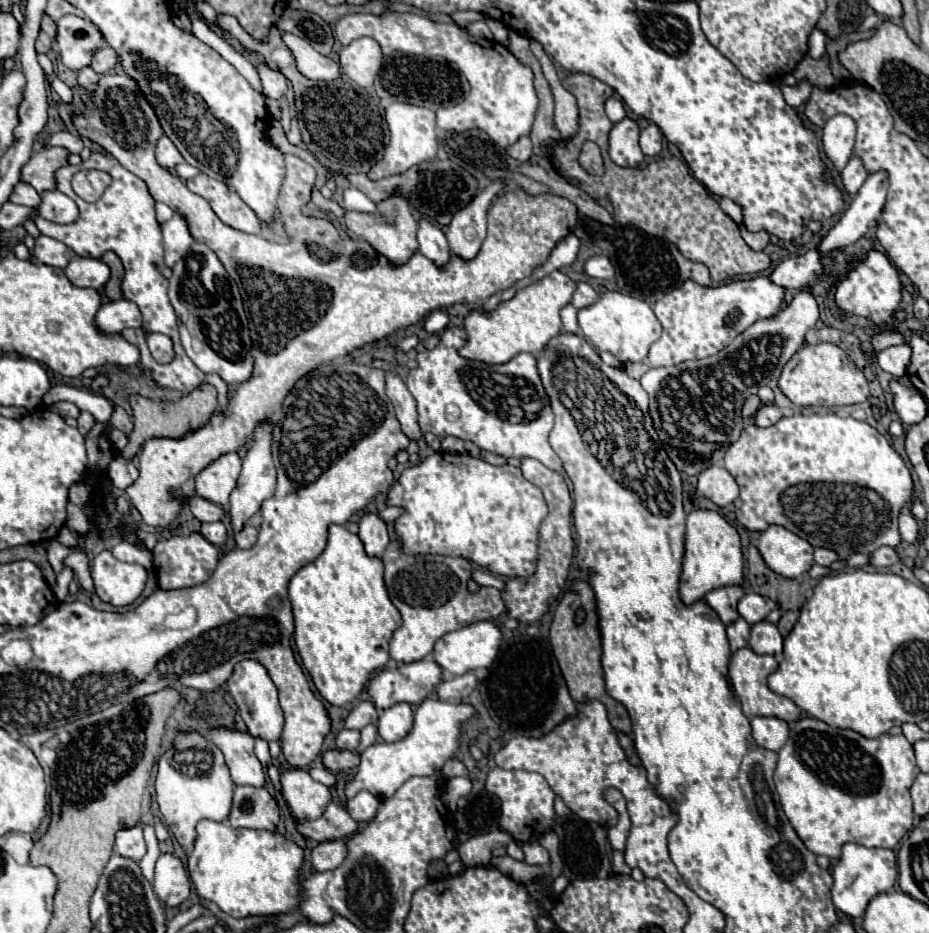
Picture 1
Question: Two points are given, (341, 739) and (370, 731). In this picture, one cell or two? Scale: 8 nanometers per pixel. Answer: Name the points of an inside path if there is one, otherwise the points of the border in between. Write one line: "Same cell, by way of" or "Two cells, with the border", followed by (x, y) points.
Two cells, with the border (355, 753), (355, 751), (358, 749), (359, 743), (361, 742), (361, 731)

